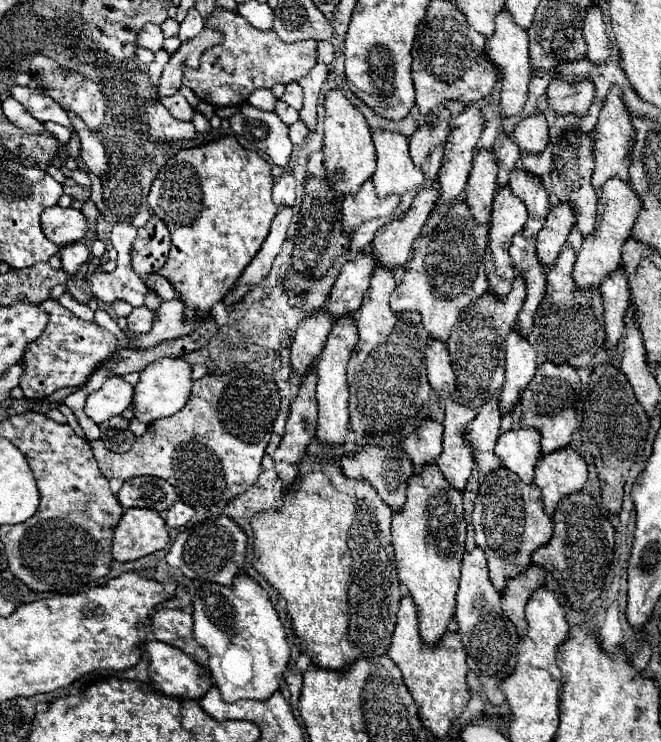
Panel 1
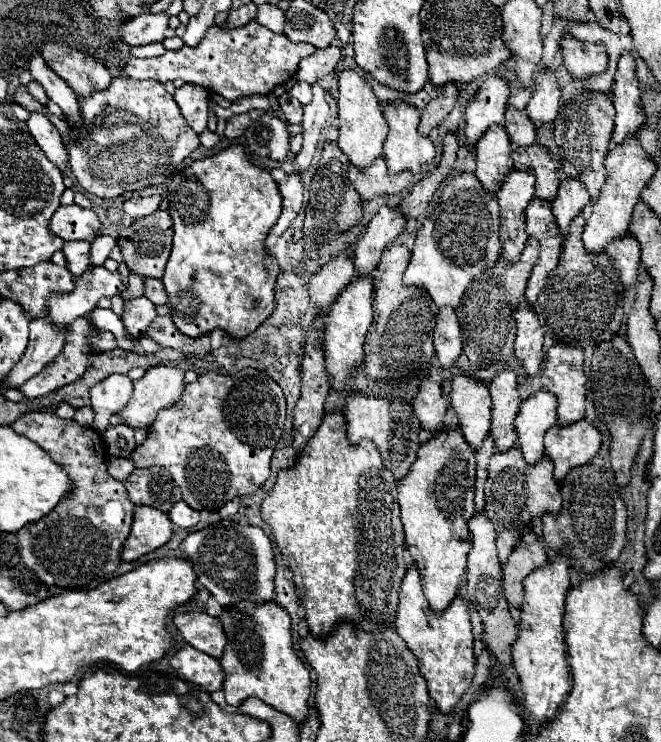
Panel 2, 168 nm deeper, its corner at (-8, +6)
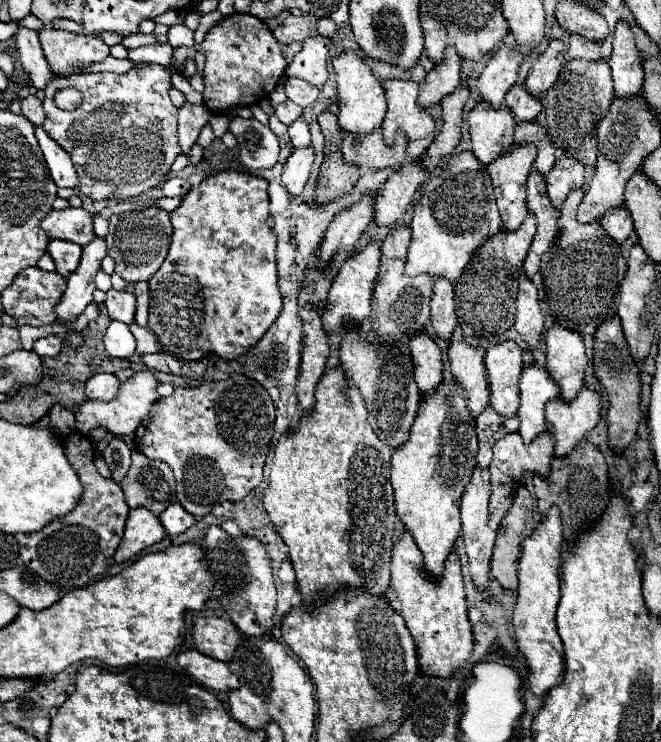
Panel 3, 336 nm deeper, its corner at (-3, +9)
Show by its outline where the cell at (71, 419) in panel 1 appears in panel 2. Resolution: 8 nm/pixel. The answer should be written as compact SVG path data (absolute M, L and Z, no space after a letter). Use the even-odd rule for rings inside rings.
M246 368L234 376L222 376L218 372L206 372L196 382L186 384L184 394L170 408L160 410L156 422L148 428L148 438L134 450L134 466L166 468L174 482L182 488L184 502L194 510L220 510L236 496L248 496L256 492L270 476L270 458L276 442L282 434L286 420L286 400L280 386L264 372Z

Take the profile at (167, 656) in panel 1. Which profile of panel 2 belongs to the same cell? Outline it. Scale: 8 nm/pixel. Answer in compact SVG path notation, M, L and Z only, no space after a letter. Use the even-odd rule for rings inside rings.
M188 644L172 656L170 664L188 682L196 684L204 692L212 694L212 692L220 690L222 684L224 684L224 676L222 676L224 670L222 670L220 662L212 660L208 654L196 650L196 648L188 646Z

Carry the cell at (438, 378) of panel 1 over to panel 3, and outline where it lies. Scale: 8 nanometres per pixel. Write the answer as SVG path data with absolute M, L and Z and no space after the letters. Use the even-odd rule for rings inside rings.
M437 279L433 285L431 323L439 339L451 341L453 331L457 327L457 315L455 315L455 303L453 303L453 285L445 283L445 279Z

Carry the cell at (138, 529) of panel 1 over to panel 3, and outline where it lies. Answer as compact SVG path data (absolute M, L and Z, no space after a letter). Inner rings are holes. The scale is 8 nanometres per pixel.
M145 507L131 509L123 541L117 547L113 559L115 563L123 563L135 557L145 547L151 547L153 543L161 541L163 537L165 537L165 527L161 525L157 515L151 515L151 511L147 511Z

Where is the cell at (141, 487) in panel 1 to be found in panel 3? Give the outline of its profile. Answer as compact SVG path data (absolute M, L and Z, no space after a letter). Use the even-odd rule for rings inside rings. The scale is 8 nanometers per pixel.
M133 451L133 463L121 481L121 489L131 509L147 507L155 515L177 501L175 479L169 465L151 461L139 451Z

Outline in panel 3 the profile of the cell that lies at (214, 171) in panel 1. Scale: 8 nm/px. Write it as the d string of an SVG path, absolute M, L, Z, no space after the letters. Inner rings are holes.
M221 171L217 175L207 177L197 187L189 189L183 195L183 199L181 199L181 205L175 211L171 211L173 241L171 241L171 247L169 247L169 253L167 253L163 265L149 279L149 289L151 289L149 307L151 309L149 309L149 323L147 323L147 327L155 331L161 347L167 347L167 351L171 351L173 355L177 353L181 359L187 359L187 361L197 361L205 353L215 353L215 355L219 355L223 359L235 359L237 355L247 353L247 349L253 347L259 341L259 337L263 337L263 333L267 331L267 327L271 327L271 323L277 319L277 315L281 311L281 293L277 289L275 235L273 235L273 229L267 223L267 219L269 219L269 193L267 193L267 185L269 183L263 177L255 177L255 175L241 173L241 171Z

